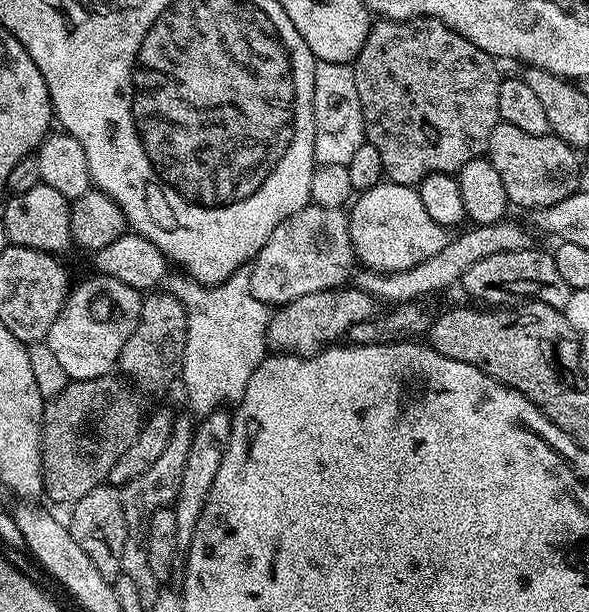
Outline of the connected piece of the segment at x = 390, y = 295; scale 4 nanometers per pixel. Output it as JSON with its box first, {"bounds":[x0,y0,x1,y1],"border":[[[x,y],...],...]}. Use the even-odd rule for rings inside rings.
{"bounds":[357,219,531,303],"border":[[[503,219],[497,223],[487,225],[474,225],[470,229],[463,228],[459,237],[451,236],[441,251],[424,259],[424,263],[416,263],[416,267],[408,267],[408,271],[396,271],[395,273],[376,273],[362,271],[357,274],[357,288],[363,289],[368,295],[372,295],[379,303],[401,303],[404,301],[416,301],[429,298],[429,293],[437,289],[446,289],[449,285],[457,286],[462,280],[464,271],[472,267],[472,263],[480,263],[480,259],[488,259],[488,255],[496,255],[504,251],[520,251],[531,248],[530,233],[518,221]]]}

